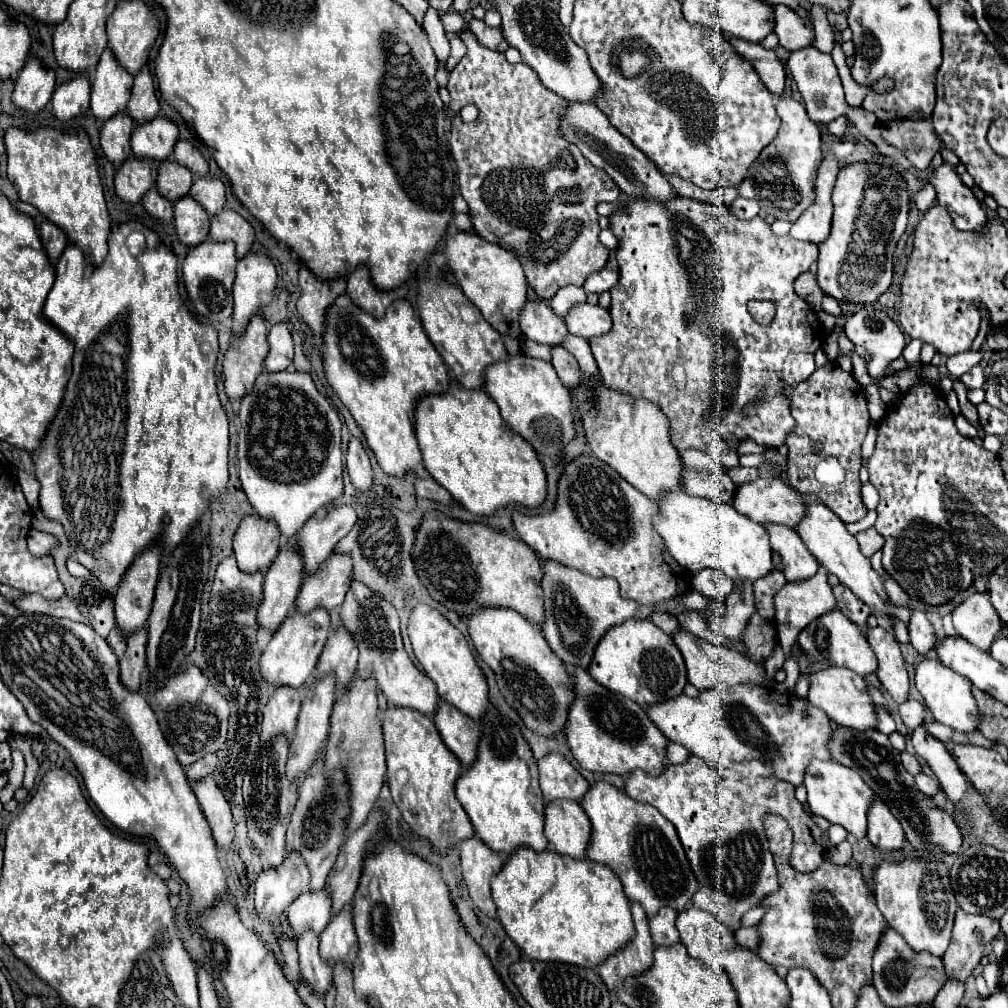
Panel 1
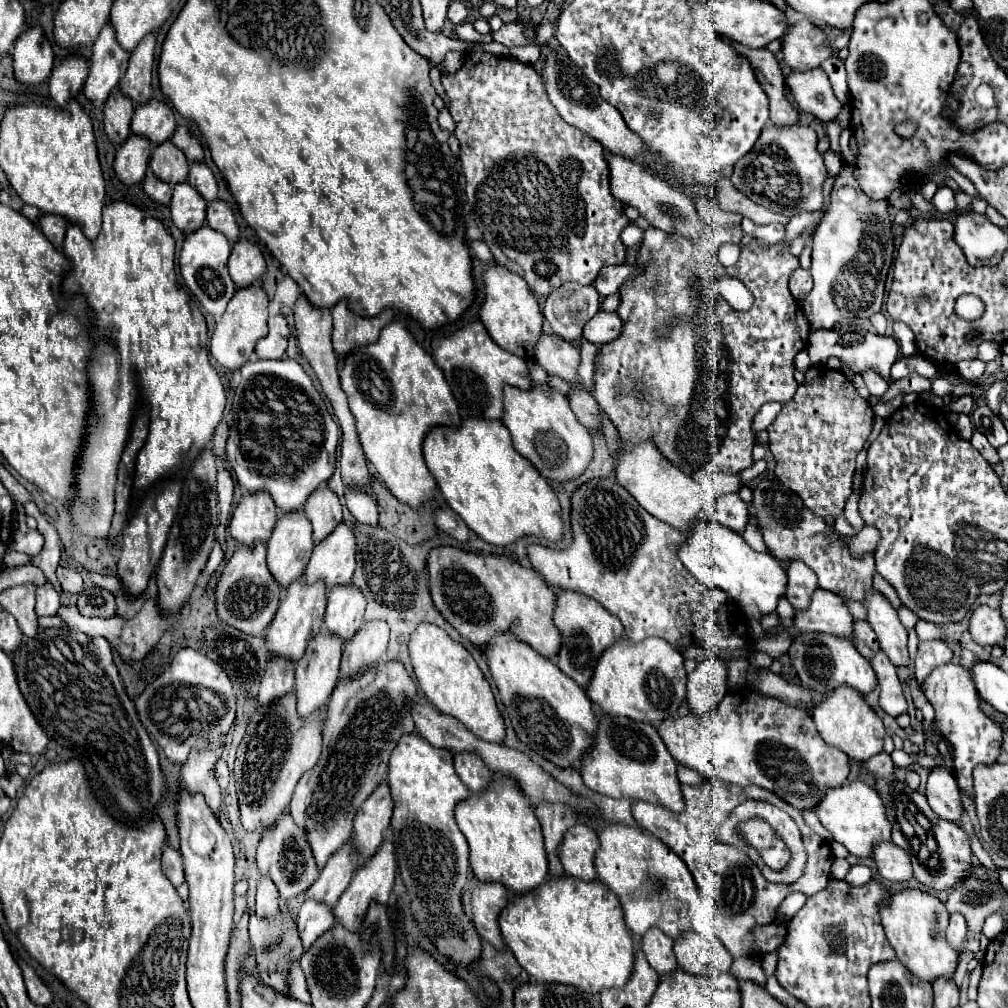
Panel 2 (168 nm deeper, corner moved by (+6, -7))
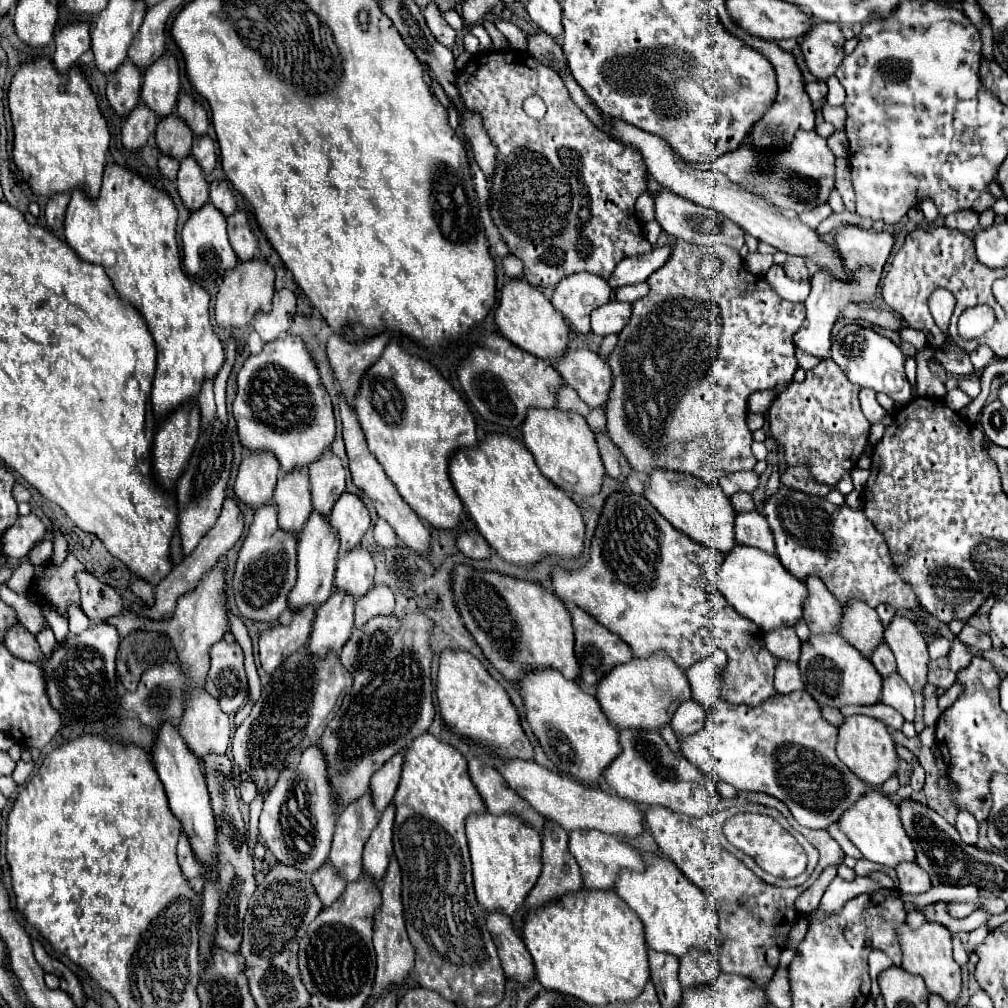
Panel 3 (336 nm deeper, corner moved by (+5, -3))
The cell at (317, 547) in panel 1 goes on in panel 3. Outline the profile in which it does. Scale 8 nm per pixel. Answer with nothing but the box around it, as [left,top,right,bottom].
[309,452,345,516]

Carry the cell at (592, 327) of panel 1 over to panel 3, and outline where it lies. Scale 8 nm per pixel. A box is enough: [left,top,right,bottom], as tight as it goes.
[591,300,631,336]

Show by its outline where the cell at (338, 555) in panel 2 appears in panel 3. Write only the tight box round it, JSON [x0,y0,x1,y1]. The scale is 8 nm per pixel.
[329,492,371,552]

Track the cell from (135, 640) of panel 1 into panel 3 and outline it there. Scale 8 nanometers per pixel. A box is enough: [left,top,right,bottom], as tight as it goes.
[133,496,243,618]

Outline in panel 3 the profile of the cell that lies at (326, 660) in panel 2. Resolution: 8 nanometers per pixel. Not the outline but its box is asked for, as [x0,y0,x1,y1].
[309,590,355,656]

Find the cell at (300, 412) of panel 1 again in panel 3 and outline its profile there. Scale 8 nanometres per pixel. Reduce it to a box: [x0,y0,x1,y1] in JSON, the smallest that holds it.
[233,334,335,472]

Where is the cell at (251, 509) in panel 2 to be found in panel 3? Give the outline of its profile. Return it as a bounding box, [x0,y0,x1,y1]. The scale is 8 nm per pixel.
[233,450,279,510]

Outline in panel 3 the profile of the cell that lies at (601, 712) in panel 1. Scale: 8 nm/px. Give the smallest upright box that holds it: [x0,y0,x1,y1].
[605,730,719,818]

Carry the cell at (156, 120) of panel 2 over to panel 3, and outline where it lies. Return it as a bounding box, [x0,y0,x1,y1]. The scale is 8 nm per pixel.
[141,52,179,116]

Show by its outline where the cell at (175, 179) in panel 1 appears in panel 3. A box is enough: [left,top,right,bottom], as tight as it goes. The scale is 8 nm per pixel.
[155,112,193,160]

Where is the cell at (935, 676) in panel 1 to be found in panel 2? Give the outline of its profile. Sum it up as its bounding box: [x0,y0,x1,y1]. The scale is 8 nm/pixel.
[922,664,1002,798]

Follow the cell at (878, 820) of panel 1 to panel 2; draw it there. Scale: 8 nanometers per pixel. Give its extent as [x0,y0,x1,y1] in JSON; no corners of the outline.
[872,842,912,882]

